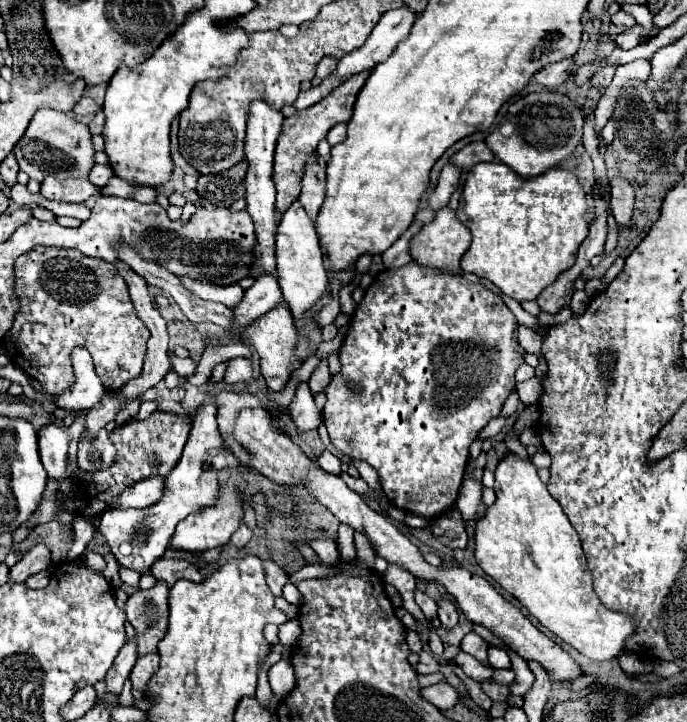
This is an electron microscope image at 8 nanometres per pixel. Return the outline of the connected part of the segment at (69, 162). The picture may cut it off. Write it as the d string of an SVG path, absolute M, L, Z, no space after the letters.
M38 110L14 148L20 170L30 178L42 182L46 176L54 176L58 180L66 178L86 178L94 166L94 146L92 134L88 126L76 122L70 114L58 110Z

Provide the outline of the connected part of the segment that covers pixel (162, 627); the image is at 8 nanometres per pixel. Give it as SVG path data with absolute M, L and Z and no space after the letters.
M156 582L150 590L134 592L126 602L128 622L138 634L138 654L152 654L168 628L168 592L170 586Z

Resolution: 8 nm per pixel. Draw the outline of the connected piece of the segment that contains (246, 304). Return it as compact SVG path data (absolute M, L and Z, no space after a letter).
M264 272L246 290L246 300L238 308L234 308L234 312L238 312L238 320L254 320L254 316L266 314L278 302L282 302L282 290L278 286L278 276L276 272L274 274Z

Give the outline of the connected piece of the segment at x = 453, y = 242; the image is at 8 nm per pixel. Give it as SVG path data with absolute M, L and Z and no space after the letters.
M440 208L434 216L432 222L428 222L412 240L410 240L410 254L412 260L416 260L418 264L430 266L430 268L440 268L446 272L454 272L454 274L462 274L460 270L460 258L466 252L466 248L470 246L472 234L470 228L466 224L462 224L456 216L456 210L452 208Z

